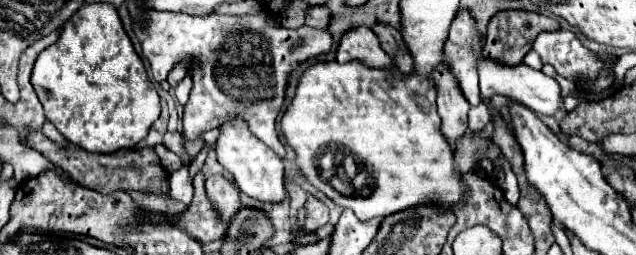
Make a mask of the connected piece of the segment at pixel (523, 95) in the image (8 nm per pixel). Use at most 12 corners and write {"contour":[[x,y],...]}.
{"contour":[[478,56],[482,98],[502,94],[544,116],[560,108],[554,78]]}

